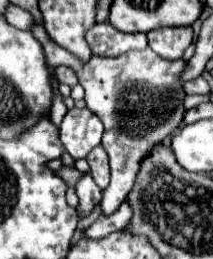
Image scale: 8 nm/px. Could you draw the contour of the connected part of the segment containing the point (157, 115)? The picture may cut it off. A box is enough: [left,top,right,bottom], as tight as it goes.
[33,25,187,215]

